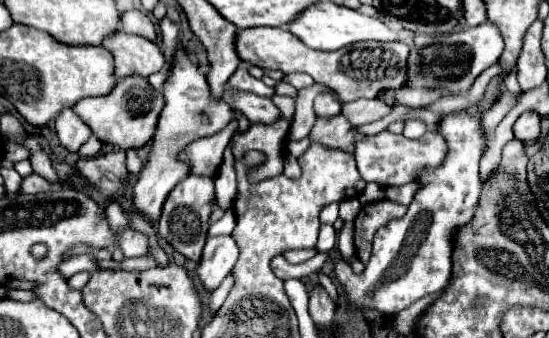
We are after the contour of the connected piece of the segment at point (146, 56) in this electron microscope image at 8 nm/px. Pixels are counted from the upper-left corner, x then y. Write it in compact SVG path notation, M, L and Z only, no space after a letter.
M117 32L109 36L103 46L115 56L115 76L151 76L165 68L165 56L159 46L141 36L131 36L127 32Z

